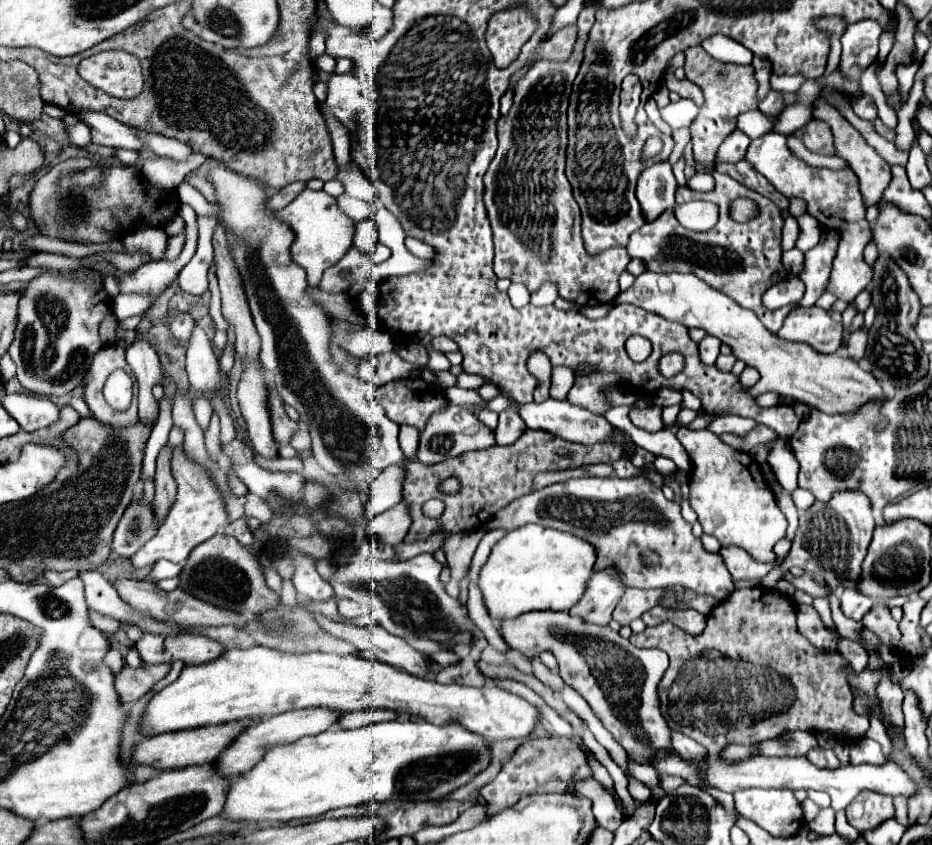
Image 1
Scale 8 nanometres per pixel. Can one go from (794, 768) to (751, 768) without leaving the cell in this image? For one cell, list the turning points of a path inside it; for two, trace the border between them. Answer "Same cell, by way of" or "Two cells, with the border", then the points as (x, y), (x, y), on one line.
Same cell, by way of (773, 773)

